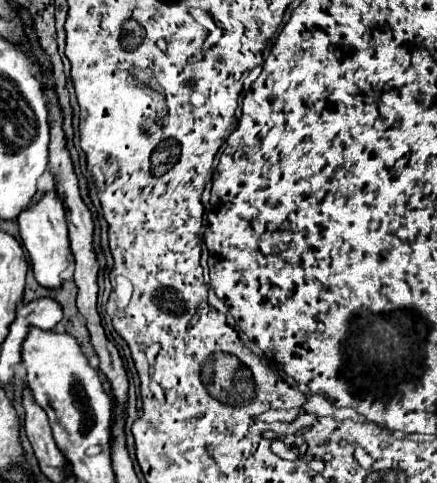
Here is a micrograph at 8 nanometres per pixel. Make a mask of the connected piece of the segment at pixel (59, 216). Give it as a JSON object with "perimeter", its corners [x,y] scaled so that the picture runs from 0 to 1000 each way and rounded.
{"perimeter":[[[126,395],[103,400],[103,408],[85,420],[71,424],[62,437],[53,437],[39,453],[43,462],[43,487],[53,495],[53,507],[66,524],[76,569],[85,586],[103,598],[135,598],[144,578],[140,565],[162,549],[167,524],[158,511],[158,478],[153,478],[153,458],[149,458],[149,433],[140,412],[130,408]]]}

